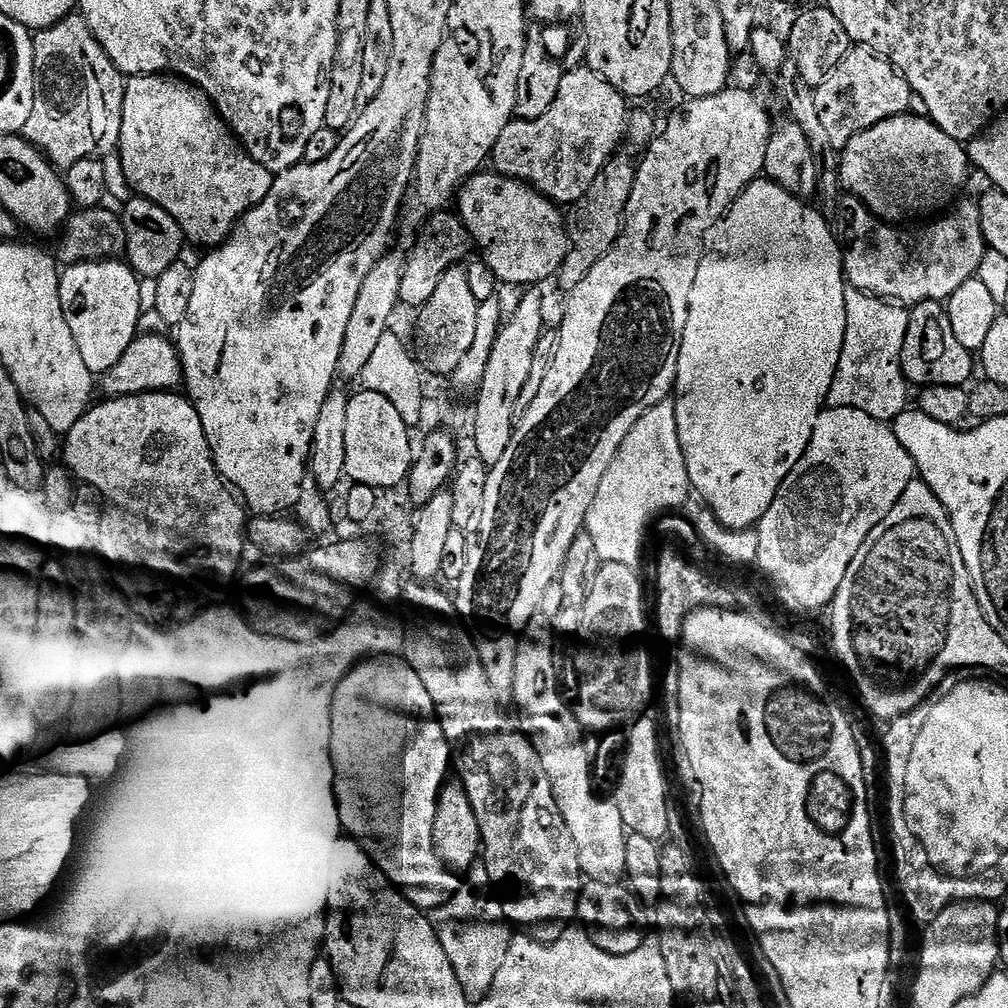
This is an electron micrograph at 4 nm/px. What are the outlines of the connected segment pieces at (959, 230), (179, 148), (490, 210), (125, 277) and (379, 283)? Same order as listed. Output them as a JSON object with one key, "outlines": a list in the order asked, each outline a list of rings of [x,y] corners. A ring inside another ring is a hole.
{"outlines":[[[[845,195],[839,202],[834,231],[844,255],[847,283],[872,296],[905,306],[927,300],[946,302],[962,282],[979,273],[986,251],[979,203],[975,199],[963,200],[954,210],[936,218],[941,220],[933,219],[932,228],[912,228],[916,226],[897,226],[881,220],[857,196]]],[[[172,74],[134,76],[125,83],[122,130],[118,145],[120,168],[137,197],[154,202],[178,222],[185,241],[211,250],[224,243],[236,223],[266,194],[270,194],[274,173],[266,170],[244,149],[236,133],[220,117],[212,99],[197,84]]],[[[481,170],[476,173],[475,176],[464,183],[463,188],[460,189],[458,193],[458,204],[460,200],[460,208],[458,207],[458,215],[460,217],[461,222],[464,223],[470,235],[472,235],[472,243],[473,245],[479,246],[481,244],[484,247],[484,252],[486,255],[486,263],[488,264],[490,270],[496,272],[496,276],[501,285],[506,286],[506,284],[528,284],[524,286],[540,286],[536,284],[540,284],[543,280],[548,280],[551,278],[559,277],[560,268],[564,265],[564,259],[566,258],[566,254],[568,253],[568,224],[566,223],[566,216],[564,216],[559,207],[553,204],[551,200],[548,199],[547,196],[544,196],[538,189],[532,188],[528,184],[522,183],[520,180],[515,180],[514,178],[510,178],[509,176],[502,176],[499,172],[495,170]]],[[[120,258],[83,260],[61,271],[60,301],[66,324],[93,374],[109,372],[114,362],[126,354],[126,346],[136,339],[142,315],[140,283],[142,280],[136,269]]],[[[389,251],[388,255],[378,262],[370,278],[366,278],[366,282],[363,283],[362,294],[358,294],[354,314],[350,316],[350,323],[346,326],[346,342],[342,344],[340,372],[343,375],[359,377],[364,371],[366,362],[370,362],[370,357],[377,349],[382,334],[386,334],[393,327],[392,315],[395,314],[396,308],[401,307],[400,291],[406,265],[405,253],[403,255],[396,251]]]]}

